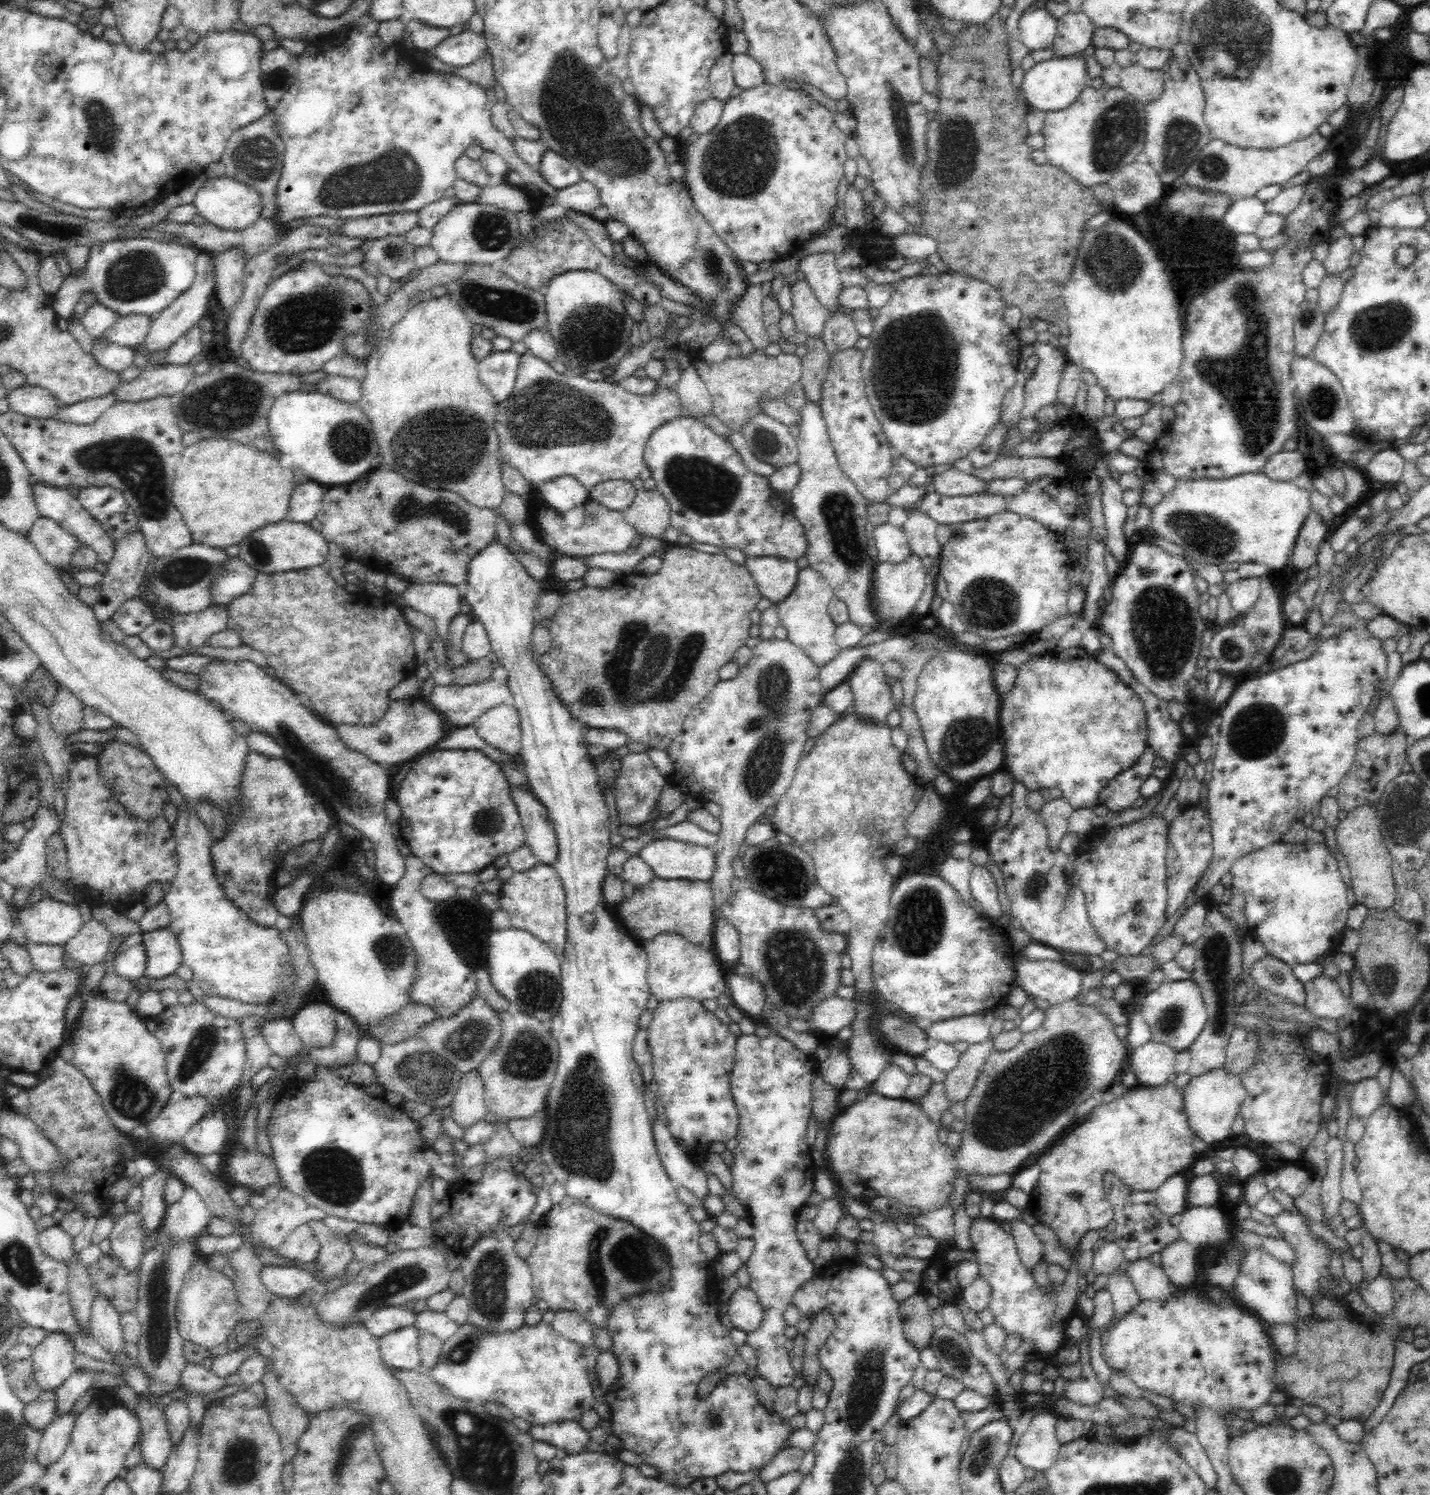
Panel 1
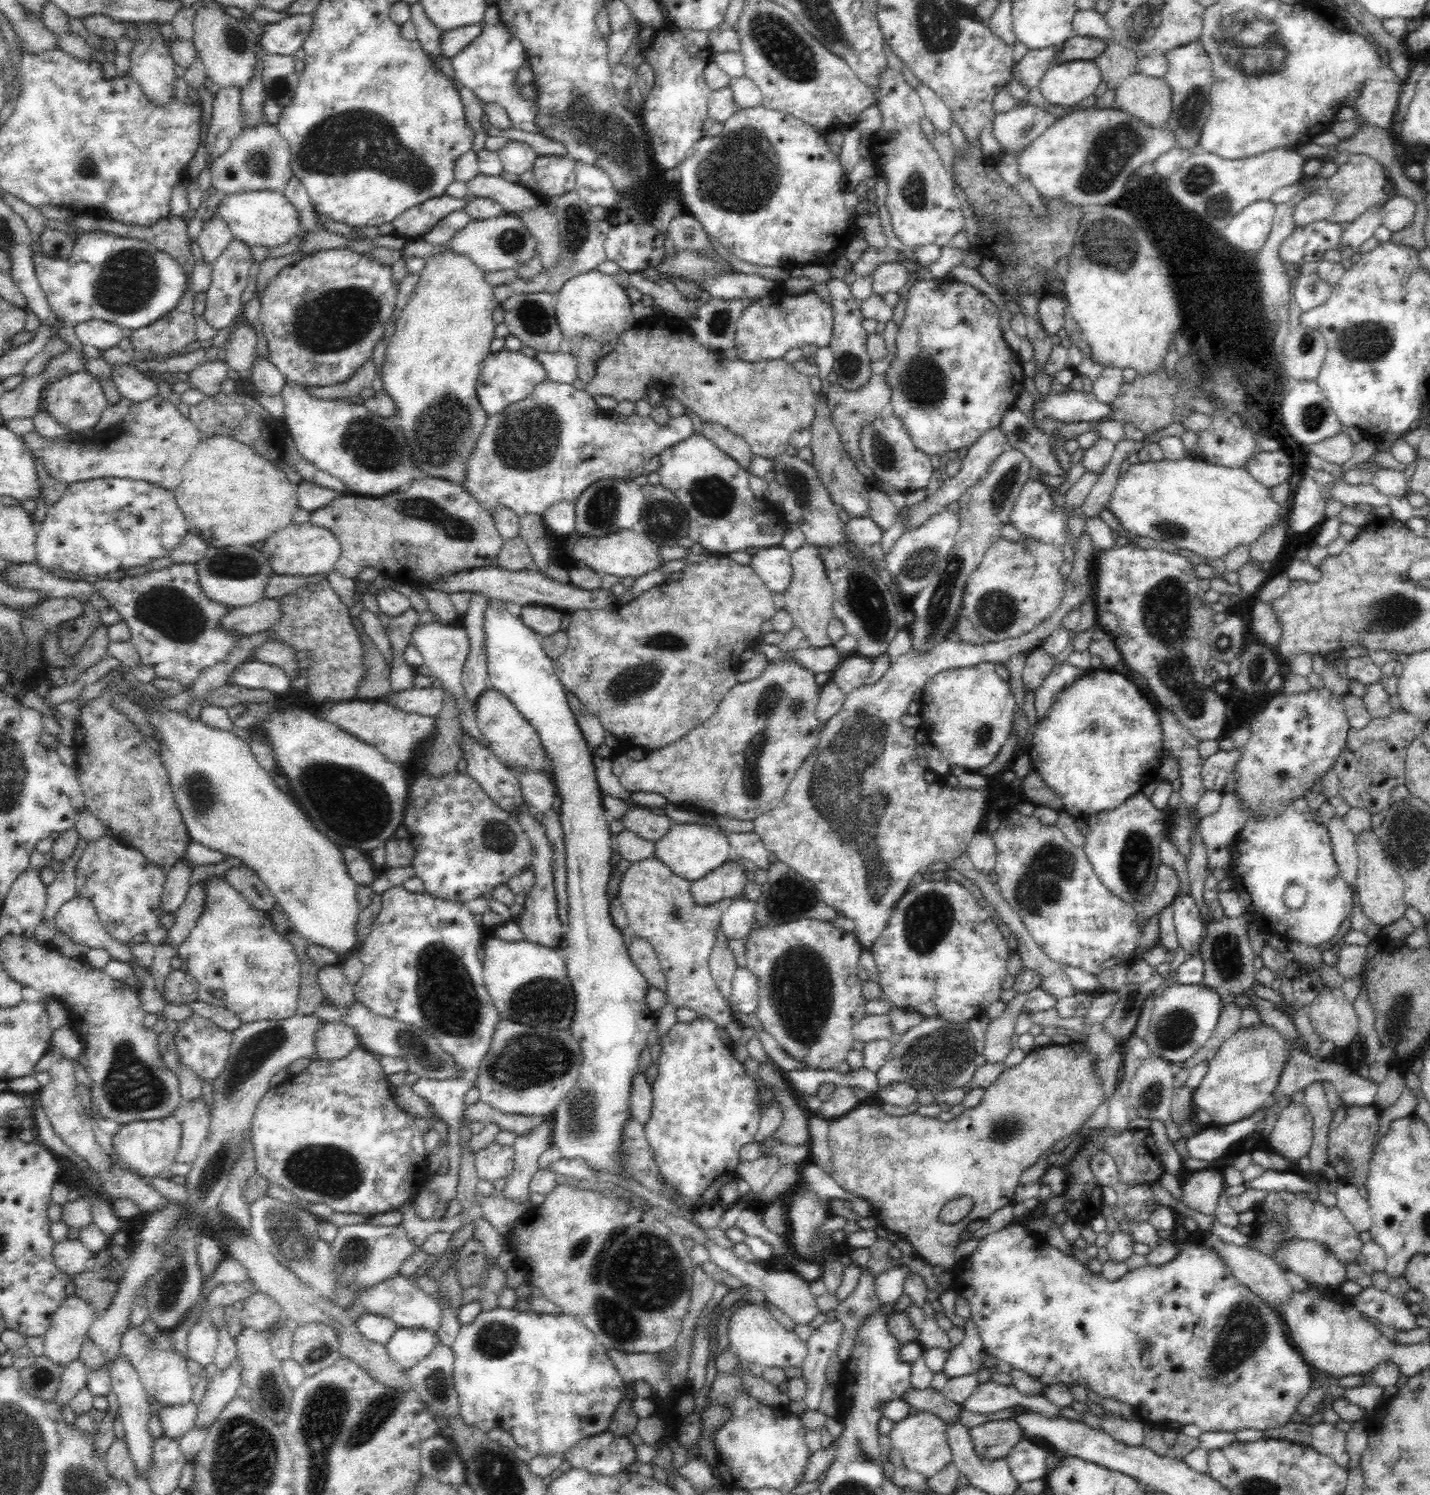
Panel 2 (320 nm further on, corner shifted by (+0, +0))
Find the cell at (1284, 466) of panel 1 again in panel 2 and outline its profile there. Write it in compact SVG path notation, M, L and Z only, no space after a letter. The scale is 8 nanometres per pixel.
M1282 450L1258 451L1246 461L1244 468L1252 478L1271 489L1282 482L1288 482L1292 474L1292 460Z

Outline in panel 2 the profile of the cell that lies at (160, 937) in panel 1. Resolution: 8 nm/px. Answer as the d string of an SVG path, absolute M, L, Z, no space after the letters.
M200 881L189 888L183 904L173 913L174 926L168 928L168 937L174 947L188 938L204 911L204 906L204 883Z

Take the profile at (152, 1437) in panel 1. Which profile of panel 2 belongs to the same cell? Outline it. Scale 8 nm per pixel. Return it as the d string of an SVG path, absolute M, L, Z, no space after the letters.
M188 1401L186 1404L165 1406L157 1414L162 1423L164 1435L180 1439L186 1432L194 1428L196 1424L196 1403Z

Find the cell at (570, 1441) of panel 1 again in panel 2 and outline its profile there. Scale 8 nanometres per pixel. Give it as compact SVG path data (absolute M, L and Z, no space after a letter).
M610 1431L600 1432L578 1440L572 1448L564 1452L564 1459L571 1468L586 1469L592 1474L614 1476L628 1470L635 1462L635 1444L628 1437L612 1434Z

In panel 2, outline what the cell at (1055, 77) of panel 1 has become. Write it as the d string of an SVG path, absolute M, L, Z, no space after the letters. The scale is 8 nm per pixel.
M1072 60L1048 67L1038 86L1048 103L1068 108L1094 94L1100 82L1101 72L1093 60Z

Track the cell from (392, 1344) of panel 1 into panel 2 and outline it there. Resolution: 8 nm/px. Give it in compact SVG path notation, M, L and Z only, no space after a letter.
M398 1327L385 1344L387 1353L404 1370L426 1358L439 1339L436 1333L418 1327Z

